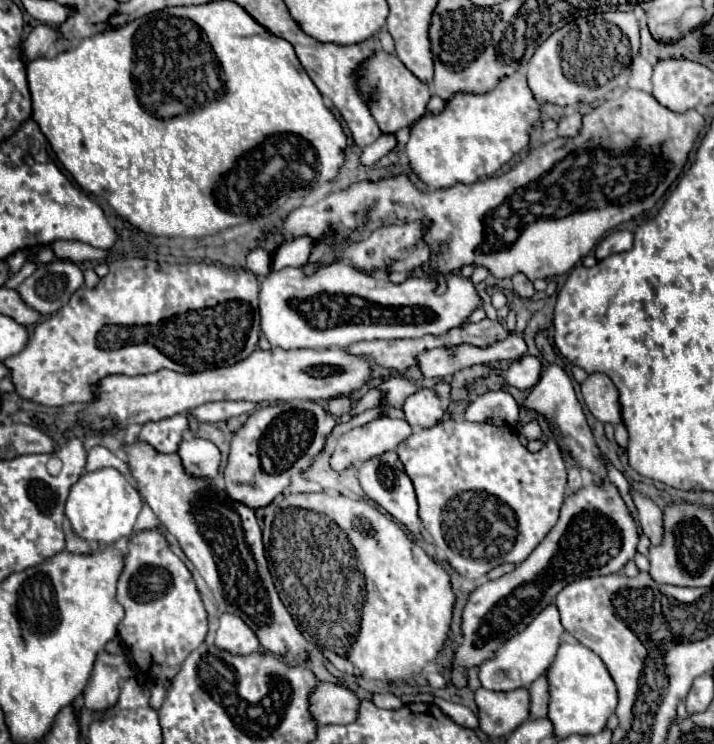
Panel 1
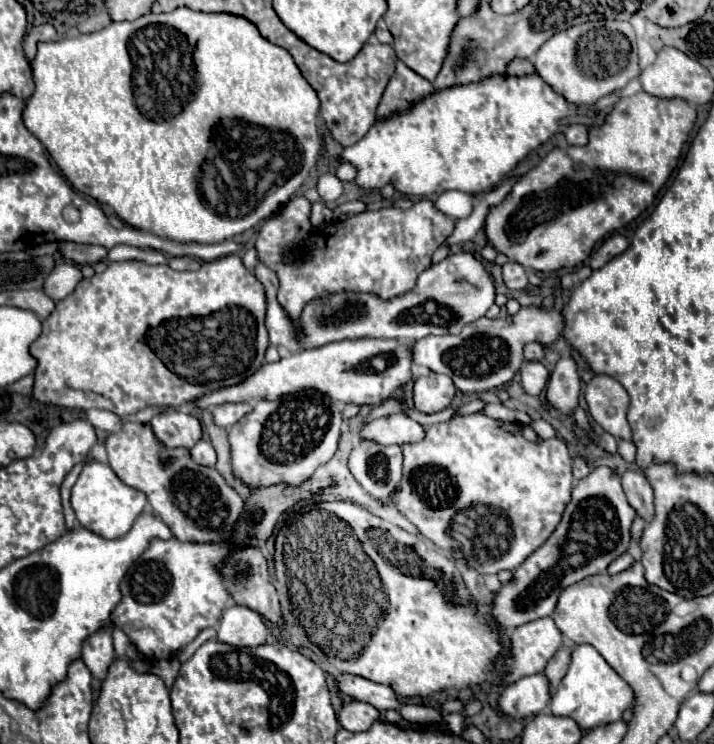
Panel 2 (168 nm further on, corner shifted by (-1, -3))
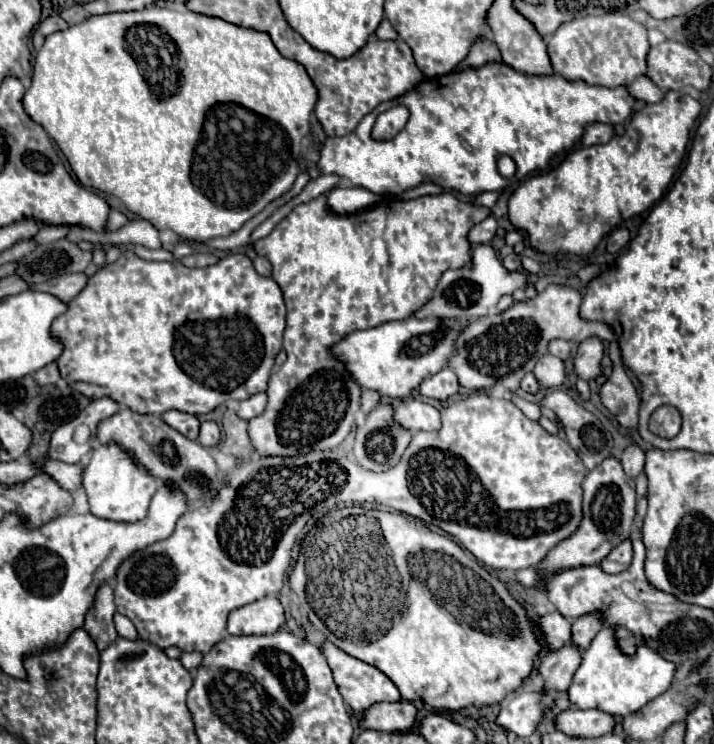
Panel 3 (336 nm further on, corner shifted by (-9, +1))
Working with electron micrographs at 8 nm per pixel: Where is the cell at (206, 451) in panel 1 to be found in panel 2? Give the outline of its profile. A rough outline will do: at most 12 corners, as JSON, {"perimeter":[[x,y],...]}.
{"perimeter":[[199,440],[191,448],[193,462],[215,468],[211,442]]}

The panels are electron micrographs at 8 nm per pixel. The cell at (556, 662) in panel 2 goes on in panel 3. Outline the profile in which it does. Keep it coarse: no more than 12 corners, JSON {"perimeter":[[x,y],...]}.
{"perimeter":[[601,612],[583,614],[573,620],[571,642],[589,648],[603,628]]}

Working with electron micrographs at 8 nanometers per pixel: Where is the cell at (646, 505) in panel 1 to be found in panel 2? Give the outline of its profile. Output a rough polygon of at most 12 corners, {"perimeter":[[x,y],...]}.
{"perimeter":[[637,470],[621,476],[627,502],[649,524],[655,516],[653,488]]}

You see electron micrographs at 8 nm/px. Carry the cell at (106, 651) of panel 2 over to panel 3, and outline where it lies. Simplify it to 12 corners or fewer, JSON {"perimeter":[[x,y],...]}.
{"perimeter":[[111,584],[97,588],[83,628],[99,650],[115,638]]}

